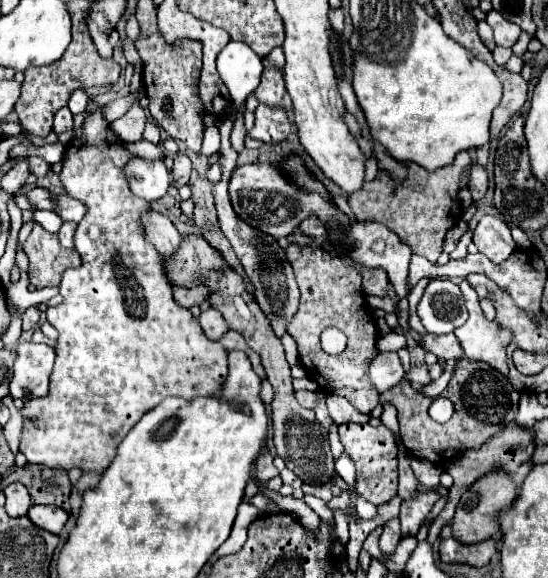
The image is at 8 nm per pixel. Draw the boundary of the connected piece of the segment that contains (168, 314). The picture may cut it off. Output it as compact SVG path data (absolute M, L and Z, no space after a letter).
M89 98L85 112L83 132L67 144L63 170L59 174L67 196L73 196L87 206L87 214L75 230L75 248L81 254L83 264L63 274L59 286L63 302L55 308L47 308L47 322L59 332L55 348L57 360L51 374L49 394L45 398L23 402L23 408L19 410L23 416L19 452L25 454L29 464L51 470L69 472L71 468L79 468L81 472L103 474L113 462L119 442L141 416L161 404L165 396L183 400L215 396L227 376L227 352L219 342L213 342L203 334L197 318L187 308L175 302L163 260L155 246L143 236L141 216L151 208L143 198L131 192L125 178L125 166L135 156L111 130L103 116L103 104Z

